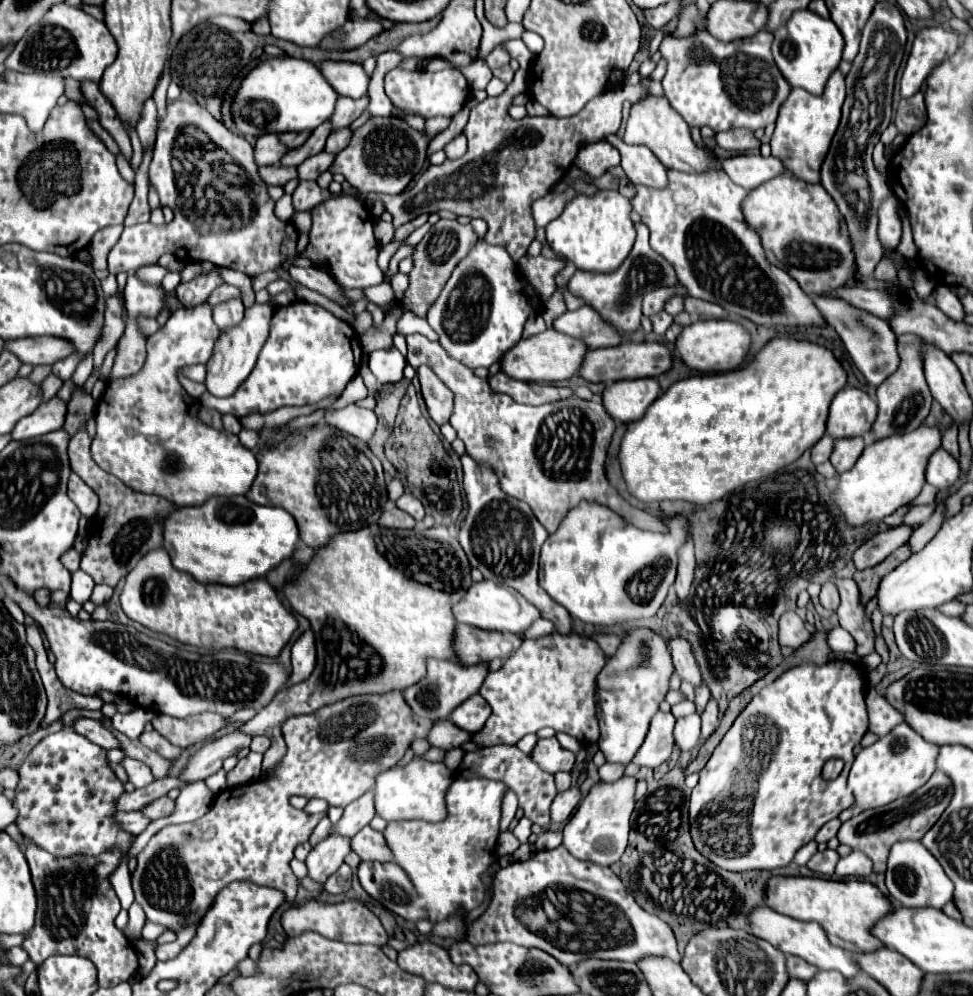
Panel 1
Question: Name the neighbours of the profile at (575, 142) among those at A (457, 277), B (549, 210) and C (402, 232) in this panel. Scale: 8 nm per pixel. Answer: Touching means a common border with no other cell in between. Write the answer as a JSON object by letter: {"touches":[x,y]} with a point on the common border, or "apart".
{"A":{"touches":[503,246]},"B":{"touches":[532,204]},"C":{"touches":[413,219]}}

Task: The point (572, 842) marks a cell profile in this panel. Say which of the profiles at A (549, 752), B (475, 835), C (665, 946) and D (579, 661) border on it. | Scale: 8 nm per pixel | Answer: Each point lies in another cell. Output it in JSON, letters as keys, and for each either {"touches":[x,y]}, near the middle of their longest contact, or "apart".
{"A":"apart","B":"apart","C":{"touches":[583,860]},"D":"apart"}

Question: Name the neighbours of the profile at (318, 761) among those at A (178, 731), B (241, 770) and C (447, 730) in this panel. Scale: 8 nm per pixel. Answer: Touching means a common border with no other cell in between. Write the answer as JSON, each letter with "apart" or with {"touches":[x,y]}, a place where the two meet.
{"A":"apart","B":{"touches":[244,784]},"C":{"touches":[427,730]}}

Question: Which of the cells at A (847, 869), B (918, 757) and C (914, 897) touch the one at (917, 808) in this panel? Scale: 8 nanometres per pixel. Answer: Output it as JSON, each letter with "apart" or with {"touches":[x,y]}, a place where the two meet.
{"A":{"touches":[867,857]},"B":{"touches":[899,797]},"C":{"touches":[895,843]}}

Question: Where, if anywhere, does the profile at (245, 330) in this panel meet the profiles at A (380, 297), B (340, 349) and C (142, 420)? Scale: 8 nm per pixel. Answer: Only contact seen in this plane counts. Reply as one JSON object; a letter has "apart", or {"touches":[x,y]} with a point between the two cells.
{"A":"apart","B":{"touches":[254,364]},"C":{"touches":[213,348]}}

